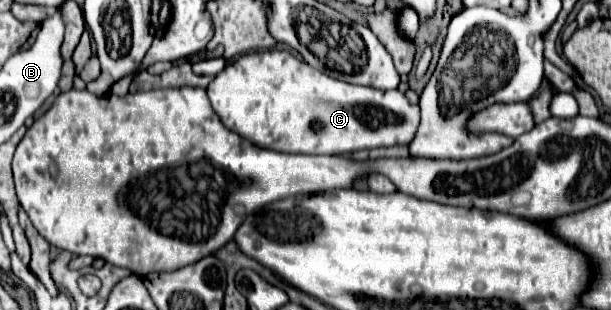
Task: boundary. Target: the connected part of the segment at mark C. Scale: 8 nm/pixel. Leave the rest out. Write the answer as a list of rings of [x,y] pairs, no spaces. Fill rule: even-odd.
[[[287,50],[243,54],[211,80],[207,94],[215,114],[229,130],[261,148],[289,154],[349,154],[365,148],[409,144],[419,124],[419,106],[409,104],[399,90],[381,92],[335,80]]]

